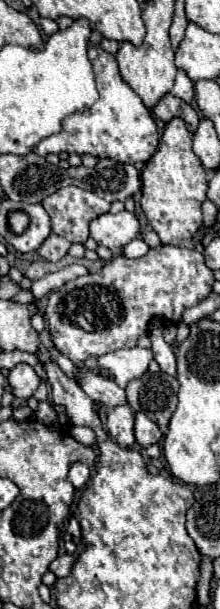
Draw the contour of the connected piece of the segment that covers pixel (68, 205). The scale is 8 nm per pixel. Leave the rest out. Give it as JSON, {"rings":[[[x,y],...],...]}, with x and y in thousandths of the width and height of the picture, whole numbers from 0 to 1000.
{"rings":[[[295,305],[195,328],[195,342],[232,355],[232,374],[250,384],[314,397],[386,397],[405,388],[405,365],[495,348],[495,332],[432,315],[368,312],[350,305]]]}

